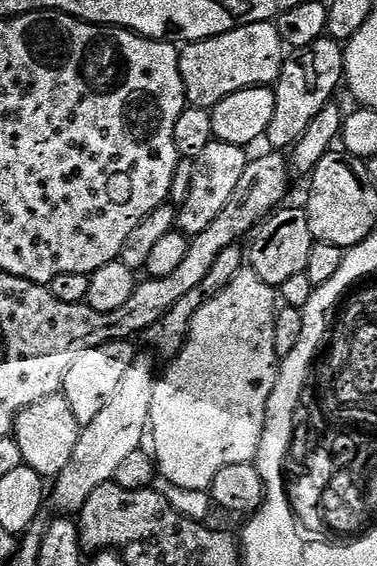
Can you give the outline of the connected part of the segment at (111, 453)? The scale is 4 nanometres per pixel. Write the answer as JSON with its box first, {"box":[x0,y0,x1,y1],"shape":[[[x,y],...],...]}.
{"box":[52,352,156,514],"shape":[[[139,352],[135,356],[132,367],[128,367],[112,399],[104,403],[100,415],[96,415],[92,423],[82,426],[82,434],[76,443],[76,451],[72,451],[72,459],[68,459],[64,471],[60,471],[60,475],[53,478],[52,501],[54,497],[54,505],[59,509],[59,514],[81,513],[84,503],[88,503],[88,495],[92,495],[96,487],[113,481],[116,470],[124,464],[124,458],[132,455],[132,451],[143,448],[142,440],[147,440],[150,428],[152,395],[156,380],[155,358],[149,352],[146,353]]]}

